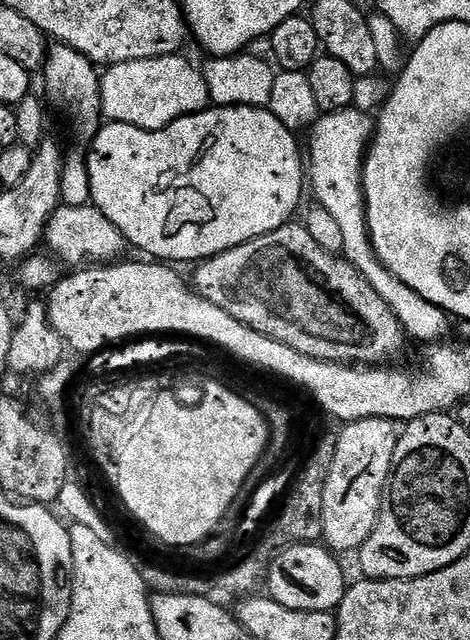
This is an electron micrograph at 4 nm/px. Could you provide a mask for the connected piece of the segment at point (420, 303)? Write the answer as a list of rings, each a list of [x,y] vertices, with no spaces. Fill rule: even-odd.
[[[355,107],[343,108],[341,112],[321,115],[316,120],[310,134],[312,137],[309,138],[308,144],[306,140],[306,156],[310,161],[310,192],[316,195],[315,203],[324,208],[326,214],[330,214],[330,218],[334,218],[334,222],[338,222],[338,227],[342,230],[344,259],[349,260],[360,271],[362,278],[366,278],[366,282],[370,282],[370,286],[374,286],[374,290],[382,298],[382,302],[386,302],[386,306],[390,306],[390,310],[394,310],[405,333],[411,339],[413,336],[414,339],[421,340],[424,346],[431,346],[443,341],[447,337],[444,335],[447,334],[448,323],[450,323],[448,313],[443,312],[438,306],[426,302],[426,298],[414,294],[414,290],[410,290],[410,286],[398,282],[398,278],[394,278],[394,274],[390,274],[384,263],[378,258],[372,245],[372,239],[368,236],[368,215],[364,209],[364,158],[374,135],[373,117],[367,112],[360,112]]]

